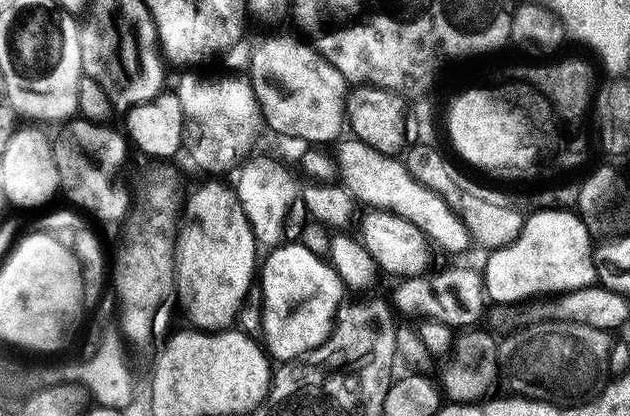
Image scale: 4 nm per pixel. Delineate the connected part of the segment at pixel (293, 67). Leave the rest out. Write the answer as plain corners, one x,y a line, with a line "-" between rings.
267,37
251,53
249,80
259,103
266,128
287,137
335,137
345,129
349,83
325,60
314,45
295,37

